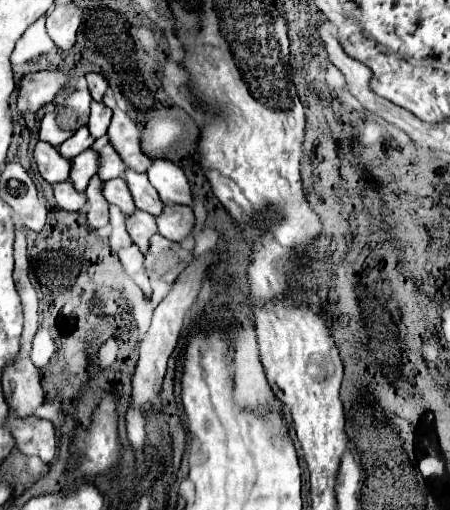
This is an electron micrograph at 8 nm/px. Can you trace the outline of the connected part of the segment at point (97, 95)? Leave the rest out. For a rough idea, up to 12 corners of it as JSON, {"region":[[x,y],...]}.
{"region":[[87,73],[93,101],[101,101],[109,87],[99,73]]}

